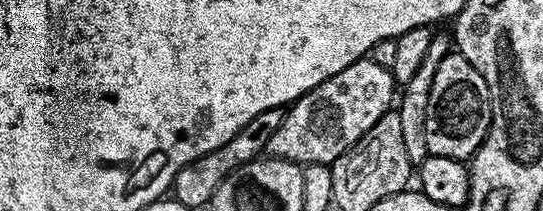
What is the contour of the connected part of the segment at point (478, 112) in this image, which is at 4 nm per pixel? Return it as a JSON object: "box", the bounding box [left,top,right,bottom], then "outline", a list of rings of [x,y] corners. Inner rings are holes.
{"box":[426,53,492,160],"outline":[[[451,53],[440,61],[436,78],[432,81],[432,93],[428,93],[428,113],[426,114],[426,149],[429,154],[449,159],[469,160],[481,147],[492,121],[490,90],[472,69],[463,55]]]}

